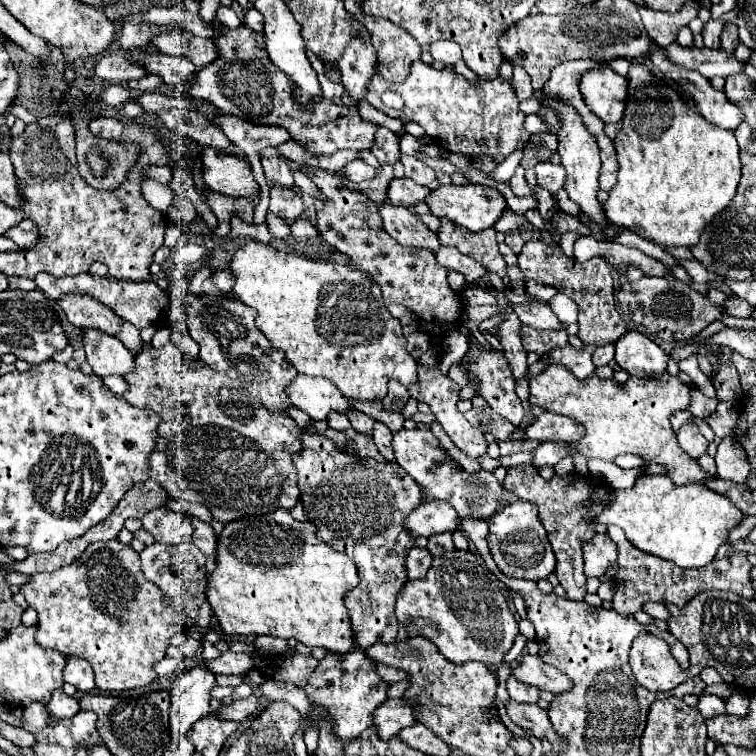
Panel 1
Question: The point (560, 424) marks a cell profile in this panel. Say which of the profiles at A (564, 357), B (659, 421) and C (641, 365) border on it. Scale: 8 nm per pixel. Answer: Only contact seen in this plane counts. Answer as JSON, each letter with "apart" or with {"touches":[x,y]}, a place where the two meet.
{"A":"apart","B":{"touches":[570,418]},"C":"apart"}

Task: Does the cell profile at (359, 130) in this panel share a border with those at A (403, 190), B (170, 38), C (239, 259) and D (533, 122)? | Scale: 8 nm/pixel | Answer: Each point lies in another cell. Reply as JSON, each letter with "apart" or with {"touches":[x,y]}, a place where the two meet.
{"A":"apart","B":{"touches":[215,58]},"C":"apart","D":"apart"}

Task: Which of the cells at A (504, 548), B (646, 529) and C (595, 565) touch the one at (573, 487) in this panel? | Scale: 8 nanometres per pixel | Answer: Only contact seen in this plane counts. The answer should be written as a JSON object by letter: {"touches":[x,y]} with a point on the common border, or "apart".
{"A":{"touches":[540,522]},"B":{"touches":[602,507]},"C":{"touches":[583,556]}}

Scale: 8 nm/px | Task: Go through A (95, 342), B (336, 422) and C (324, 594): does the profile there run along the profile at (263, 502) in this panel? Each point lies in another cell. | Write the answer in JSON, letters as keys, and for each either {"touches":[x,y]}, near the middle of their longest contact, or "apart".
{"A":{"touches":[133,366]},"B":"apart","C":{"touches":[257,515]}}

